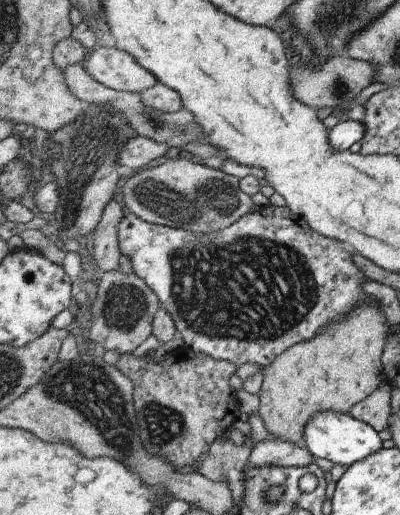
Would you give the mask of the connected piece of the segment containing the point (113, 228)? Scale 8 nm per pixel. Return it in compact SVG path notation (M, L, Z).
M111 199L105 210L99 226L92 234L95 247L95 264L103 272L117 271L119 263L117 259L120 256L118 248L118 224L124 214L121 211L121 202Z

